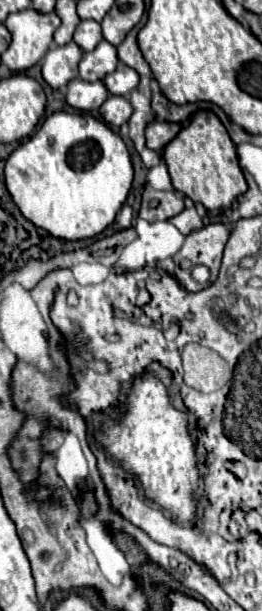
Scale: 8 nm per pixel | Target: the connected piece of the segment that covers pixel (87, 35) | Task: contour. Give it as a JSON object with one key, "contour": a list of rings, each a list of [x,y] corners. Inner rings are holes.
{"contour":[[[91,19],[81,21],[79,27],[77,27],[77,31],[75,31],[75,35],[73,35],[73,41],[75,41],[85,53],[91,51],[91,49],[95,49],[95,45],[97,45],[101,39],[103,39],[103,35],[101,35],[101,25],[99,25],[97,21],[91,21]]]}

